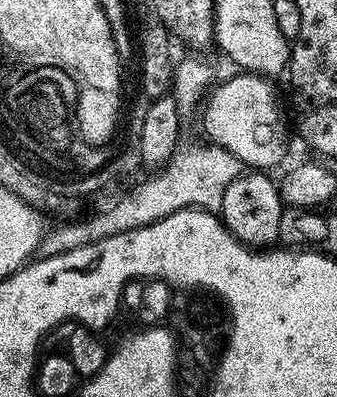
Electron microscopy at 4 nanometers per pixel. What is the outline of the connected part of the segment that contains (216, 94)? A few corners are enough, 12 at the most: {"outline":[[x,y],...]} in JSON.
{"outline":[[236,74],[202,112],[221,147],[254,170],[279,158],[268,140],[267,79]]}

